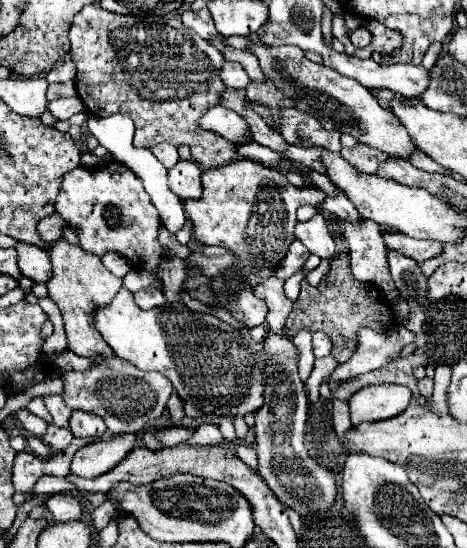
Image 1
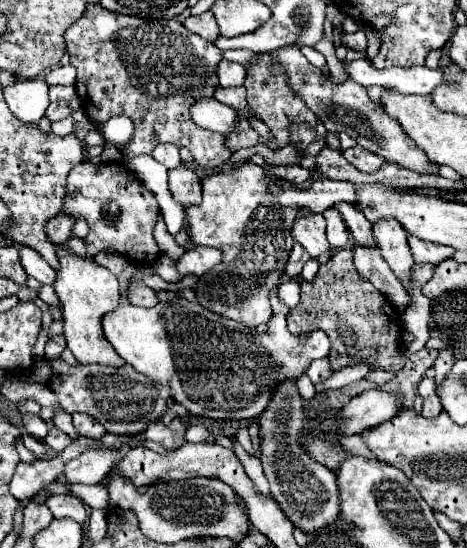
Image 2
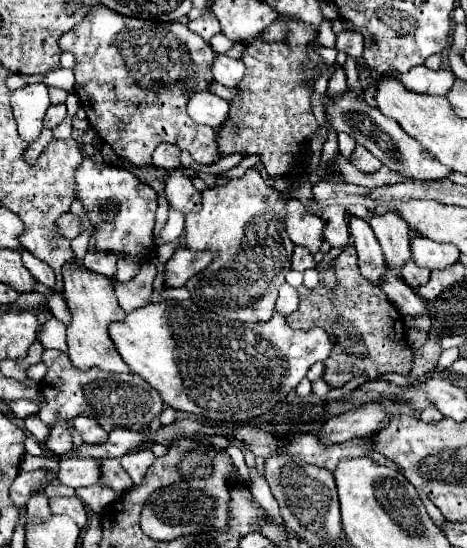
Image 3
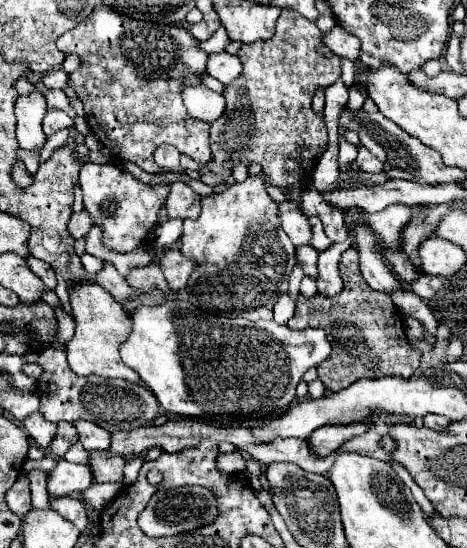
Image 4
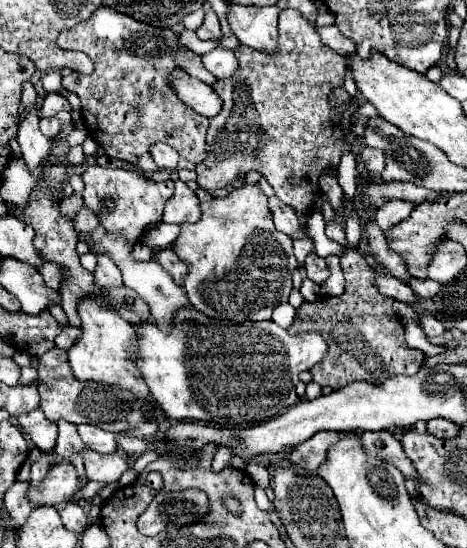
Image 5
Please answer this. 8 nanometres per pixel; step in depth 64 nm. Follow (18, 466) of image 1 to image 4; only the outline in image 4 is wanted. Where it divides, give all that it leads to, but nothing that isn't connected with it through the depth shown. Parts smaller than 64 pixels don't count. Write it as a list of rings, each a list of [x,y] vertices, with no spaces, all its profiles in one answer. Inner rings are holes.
[[[22,474],[14,486],[6,492],[6,502],[8,502],[8,508],[18,514],[20,518],[24,518],[28,512],[30,512],[30,482],[28,482],[28,476]]]

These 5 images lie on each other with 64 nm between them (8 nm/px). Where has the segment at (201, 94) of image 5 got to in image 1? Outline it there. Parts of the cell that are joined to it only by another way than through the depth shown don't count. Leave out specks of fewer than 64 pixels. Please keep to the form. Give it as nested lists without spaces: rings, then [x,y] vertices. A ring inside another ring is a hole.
[[[214,106],[212,110],[208,110],[208,114],[200,118],[200,126],[204,130],[220,134],[222,138],[232,140],[232,144],[244,144],[244,138],[252,138],[246,120],[224,106]]]

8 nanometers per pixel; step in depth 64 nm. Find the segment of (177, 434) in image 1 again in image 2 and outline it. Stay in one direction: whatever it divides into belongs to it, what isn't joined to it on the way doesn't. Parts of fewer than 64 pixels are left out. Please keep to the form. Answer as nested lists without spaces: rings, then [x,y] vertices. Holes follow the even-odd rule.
[[[192,425],[185,431],[184,437],[190,443],[211,443],[214,435],[204,425]]]

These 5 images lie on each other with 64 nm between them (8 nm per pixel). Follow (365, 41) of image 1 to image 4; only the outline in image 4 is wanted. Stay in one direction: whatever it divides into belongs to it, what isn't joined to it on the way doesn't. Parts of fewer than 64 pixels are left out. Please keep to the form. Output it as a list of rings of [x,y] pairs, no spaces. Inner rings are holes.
[[[334,26],[334,28],[328,32],[324,44],[326,44],[336,56],[346,56],[346,58],[350,58],[352,62],[356,62],[358,56],[360,56],[360,40],[358,40],[356,36],[352,36],[352,34],[346,34],[346,30],[342,30],[342,26]]]

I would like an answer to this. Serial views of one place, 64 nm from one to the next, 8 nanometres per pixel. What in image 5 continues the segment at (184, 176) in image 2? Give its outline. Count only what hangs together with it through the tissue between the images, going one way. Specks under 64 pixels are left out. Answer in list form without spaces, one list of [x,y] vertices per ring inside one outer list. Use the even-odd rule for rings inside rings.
[[[178,180],[172,198],[166,202],[162,220],[172,224],[182,224],[182,222],[196,222],[198,218],[200,218],[198,196],[184,182]]]

